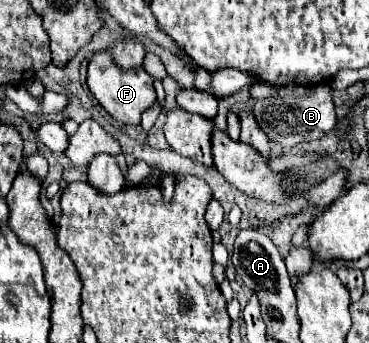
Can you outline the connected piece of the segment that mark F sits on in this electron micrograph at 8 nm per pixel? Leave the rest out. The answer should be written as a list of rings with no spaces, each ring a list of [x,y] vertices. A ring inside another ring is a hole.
[[[108,50],[94,52],[88,64],[88,88],[100,102],[100,106],[122,124],[140,124],[140,114],[156,102],[156,92],[152,86],[152,76],[144,72],[144,68],[124,70],[116,62],[112,62],[112,54]]]

